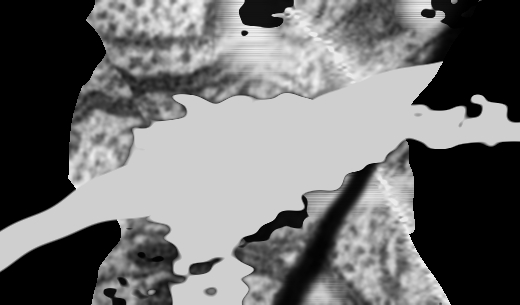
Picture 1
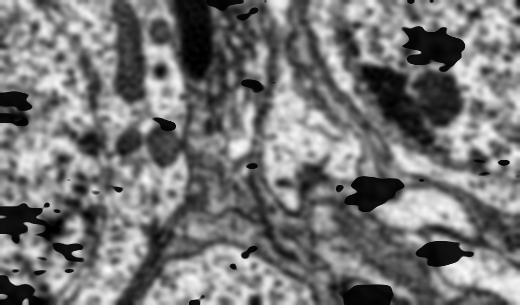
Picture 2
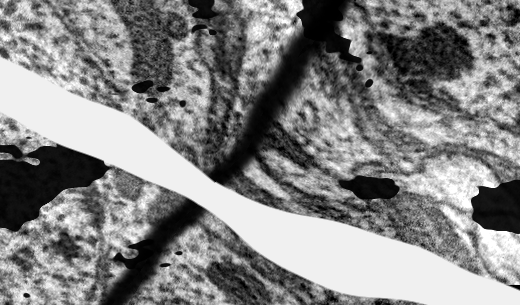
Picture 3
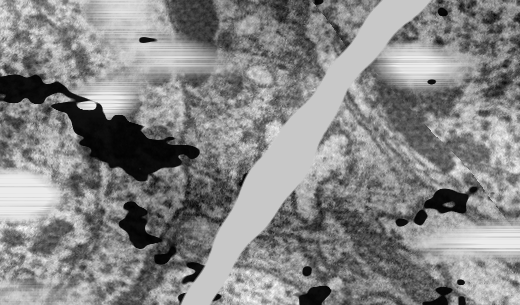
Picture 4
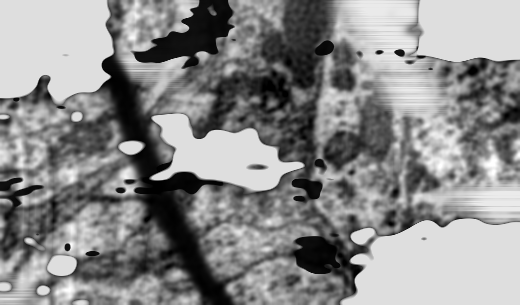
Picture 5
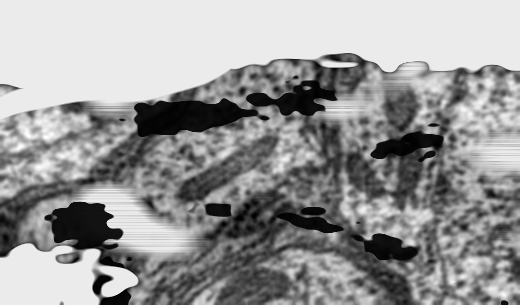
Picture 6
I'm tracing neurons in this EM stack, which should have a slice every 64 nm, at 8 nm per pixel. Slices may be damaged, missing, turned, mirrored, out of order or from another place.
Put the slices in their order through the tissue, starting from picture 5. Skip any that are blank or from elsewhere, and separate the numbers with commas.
5, 4, 2, 1, 3, 6

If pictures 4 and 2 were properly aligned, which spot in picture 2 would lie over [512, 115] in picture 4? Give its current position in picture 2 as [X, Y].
[515, 123]

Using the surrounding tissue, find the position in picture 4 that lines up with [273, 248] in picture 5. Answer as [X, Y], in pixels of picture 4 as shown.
[250, 260]

